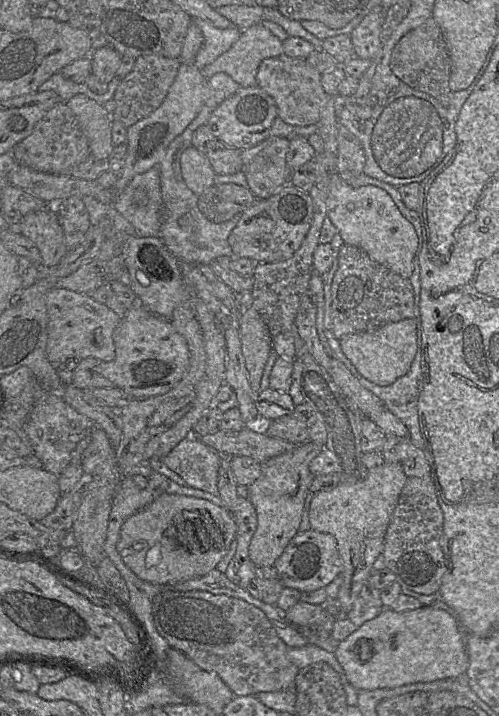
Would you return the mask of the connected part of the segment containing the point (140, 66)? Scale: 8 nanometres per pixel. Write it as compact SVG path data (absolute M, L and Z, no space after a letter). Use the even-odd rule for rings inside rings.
M158 54L139 56L135 59L133 69L121 78L114 93L115 110L111 119L120 121L129 127L155 111L164 101L172 86L181 61L179 58L168 58Z

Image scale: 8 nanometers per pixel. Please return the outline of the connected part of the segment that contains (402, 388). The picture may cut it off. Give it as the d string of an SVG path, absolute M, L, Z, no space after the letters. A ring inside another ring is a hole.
M417 349L409 371L388 386L379 386L360 375L355 368L359 383L377 396L384 406L399 418L408 430L408 437L412 443L423 448L424 441L421 434L418 399L423 387L423 372L421 367L421 349Z

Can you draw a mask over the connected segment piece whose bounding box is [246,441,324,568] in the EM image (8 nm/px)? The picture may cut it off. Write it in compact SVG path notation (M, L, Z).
M307 441L291 451L275 456L262 464L258 479L246 488L246 497L257 513L257 529L249 544L249 557L258 567L274 565L290 540L299 532L309 487L315 478L309 469L311 461L324 450L322 445Z

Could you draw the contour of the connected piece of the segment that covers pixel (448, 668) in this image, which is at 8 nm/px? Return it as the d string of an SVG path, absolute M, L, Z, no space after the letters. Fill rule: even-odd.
M431 605L404 612L395 612L391 608L382 609L375 618L365 622L347 638L340 641L334 654L341 665L344 680L357 691L465 677L469 666L468 654L464 647L464 634L459 622L446 611Z

